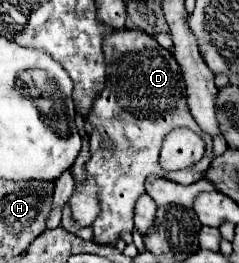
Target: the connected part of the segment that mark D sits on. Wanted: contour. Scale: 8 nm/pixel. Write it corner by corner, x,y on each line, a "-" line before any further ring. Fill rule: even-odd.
112,29
112,33
104,37
104,59
106,59
106,85
96,95
96,101
92,103
92,109
86,115
86,121
96,127
94,135
98,137
98,141
110,139
114,147
110,151
108,149
102,151
98,143
92,145
90,149
92,157
86,165
86,171
88,175
94,175
100,187
100,201
102,201
102,213
92,223
94,241
114,243
120,239
118,235
122,231
132,231
134,227
132,211
136,199
144,193
146,177
160,175
180,185
196,183
213,159
213,140
196,125
194,117
190,115
190,109
186,105
186,87
180,73
180,65
176,63
170,51
162,49
156,43
154,37
138,29
-
126,125
136,127
136,135
132,135
128,129
124,131
-
176,127
188,127
198,135
204,135
206,153
200,159
200,165
168,173
160,167
158,157
164,135
-
102,133
110,133
110,137
108,135
102,137

